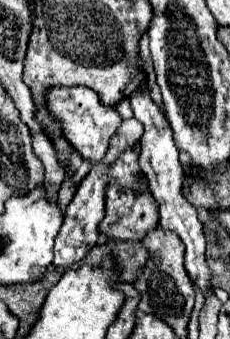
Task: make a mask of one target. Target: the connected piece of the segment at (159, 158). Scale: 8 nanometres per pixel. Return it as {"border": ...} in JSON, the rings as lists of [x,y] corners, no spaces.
{"border":[[[147,85],[141,87],[141,91],[131,95],[131,107],[133,107],[133,117],[137,121],[143,123],[145,133],[141,137],[141,153],[139,153],[139,163],[141,169],[145,173],[145,177],[149,179],[149,189],[153,193],[153,197],[159,203],[159,225],[163,229],[175,231],[179,235],[179,239],[185,245],[185,269],[189,273],[189,277],[195,281],[195,285],[205,293],[207,289],[211,289],[211,271],[205,263],[205,235],[203,235],[203,225],[197,217],[197,209],[185,199],[183,195],[183,167],[179,163],[179,151],[173,143],[173,133],[169,123],[165,121],[161,109],[151,101],[149,97],[149,89]]]}

